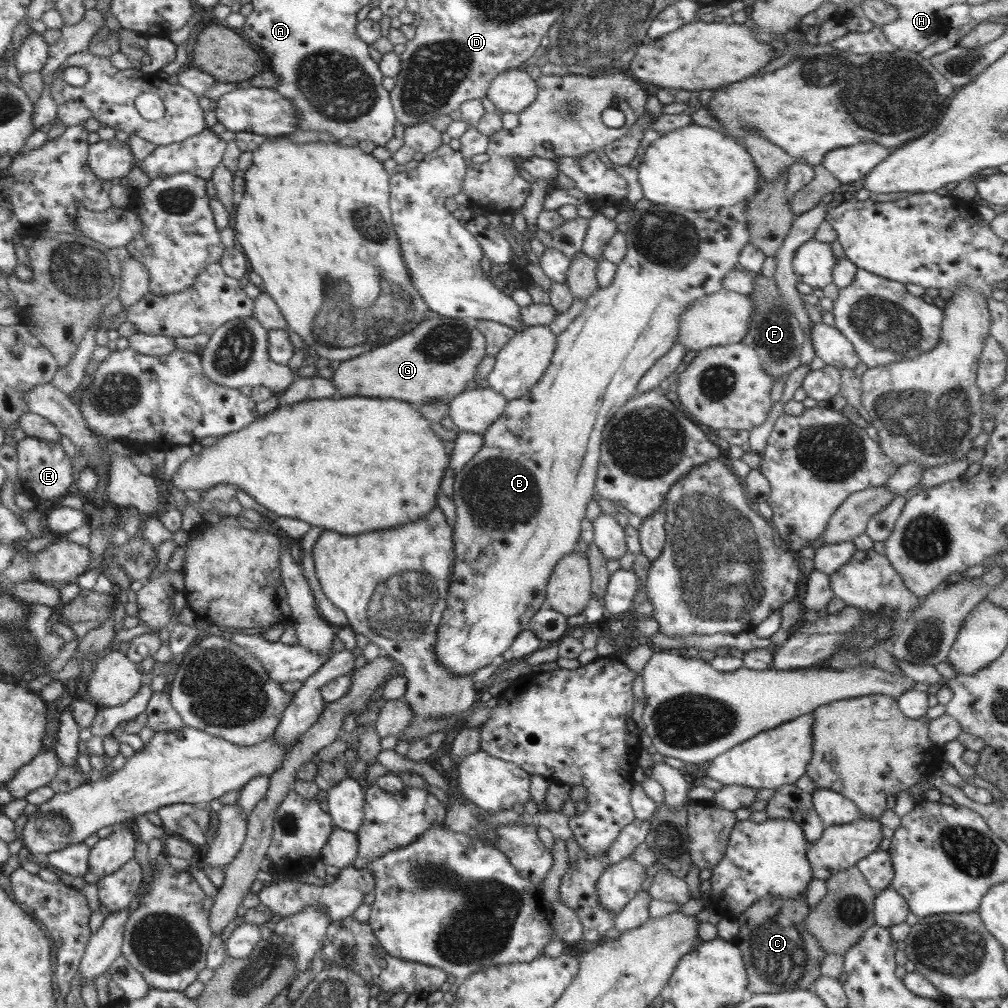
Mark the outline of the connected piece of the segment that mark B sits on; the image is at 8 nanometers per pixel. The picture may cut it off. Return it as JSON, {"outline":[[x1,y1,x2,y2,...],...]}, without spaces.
{"outline":[[749,200,737,202,732,206,722,206,722,208,712,208,712,210,680,210,674,206,654,206,648,209,634,209,631,213,631,220,627,222,628,229,624,232,627,242,627,252,620,264,616,265,616,274,610,286,599,287,597,291,585,300,583,312,576,316,560,335,557,336,557,344,554,349,552,360,548,368,544,371,542,378,532,386,528,394,522,398,508,401,504,412,489,426,482,434,484,444,478,454,474,455,471,462,454,478,454,494,452,496,455,512,457,515,456,525,453,529,454,552,456,561,452,567,452,576,449,582,447,595,447,607,442,612,442,619,438,624,436,644,434,644,434,656,436,660,452,674,470,674,474,670,480,670,494,660,501,660,504,652,512,646,514,639,520,632,528,628,530,619,540,608,547,607,545,600,547,585,556,566,556,563,566,554,574,552,574,548,581,538,582,520,586,517,587,505,595,497,595,483,597,471,600,467,600,452,602,446,603,430,606,423,610,421,612,415,628,399,636,395,636,386,640,379,650,370,650,367,661,356,664,356,670,347,676,343,678,338,678,328,680,328,680,318,684,310,696,302,698,298,712,294,724,289,722,278,734,270,738,262,741,251,746,244,750,244,750,233,748,231,748,212]]}

